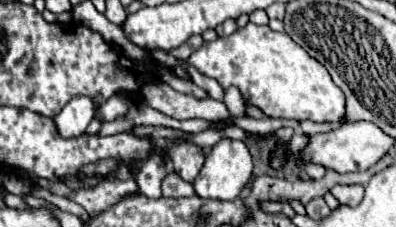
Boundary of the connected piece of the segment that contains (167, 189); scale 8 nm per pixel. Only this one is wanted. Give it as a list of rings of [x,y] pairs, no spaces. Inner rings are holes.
[[[170,172],[162,182],[162,196],[166,198],[182,198],[182,196],[194,196],[194,188],[190,182],[184,182],[178,174]]]

